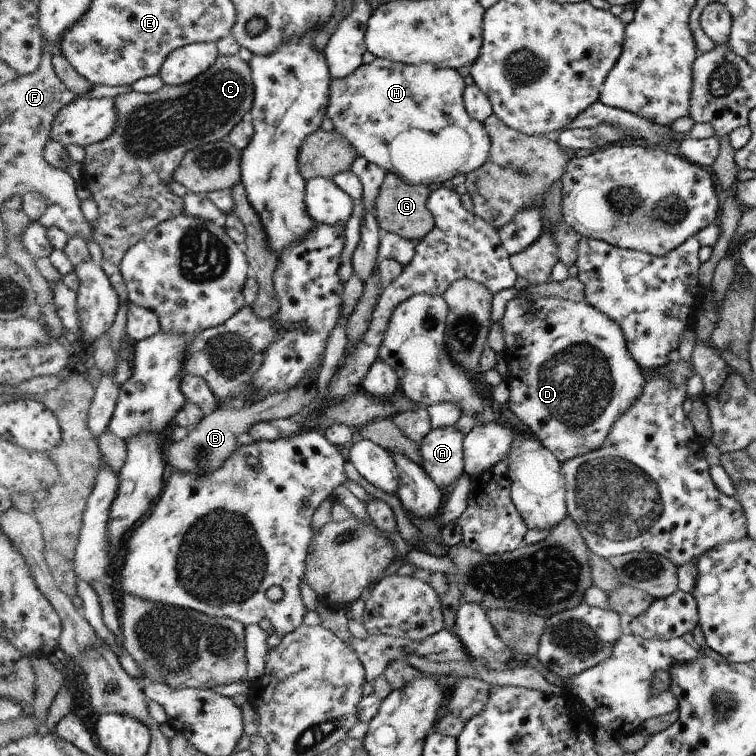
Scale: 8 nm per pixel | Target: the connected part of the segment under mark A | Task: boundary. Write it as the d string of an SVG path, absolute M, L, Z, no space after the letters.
M456 425L430 429L420 442L420 465L443 489L456 485L458 478L465 473L464 442L465 434L462 434Z

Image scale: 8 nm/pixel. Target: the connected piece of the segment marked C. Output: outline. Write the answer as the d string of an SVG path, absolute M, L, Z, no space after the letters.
M240 55L221 56L218 62L196 81L184 86L164 86L156 94L144 94L136 89L116 98L120 120L116 132L106 140L87 146L84 175L87 188L100 204L100 222L95 229L95 240L100 244L105 260L120 266L126 254L145 240L158 226L185 213L185 197L172 192L174 174L189 151L228 138L228 134L253 109L256 91L253 86L252 67Z

